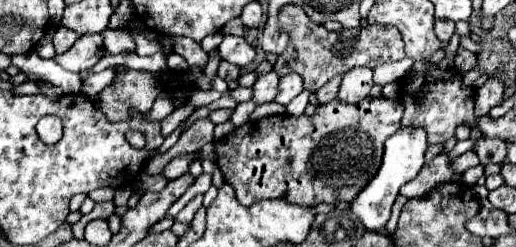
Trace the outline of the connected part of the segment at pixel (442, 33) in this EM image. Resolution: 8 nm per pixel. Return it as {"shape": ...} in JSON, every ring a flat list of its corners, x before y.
{"shape":[[436,20,436,36,440,42,448,42,454,36,456,24,452,20]]}

